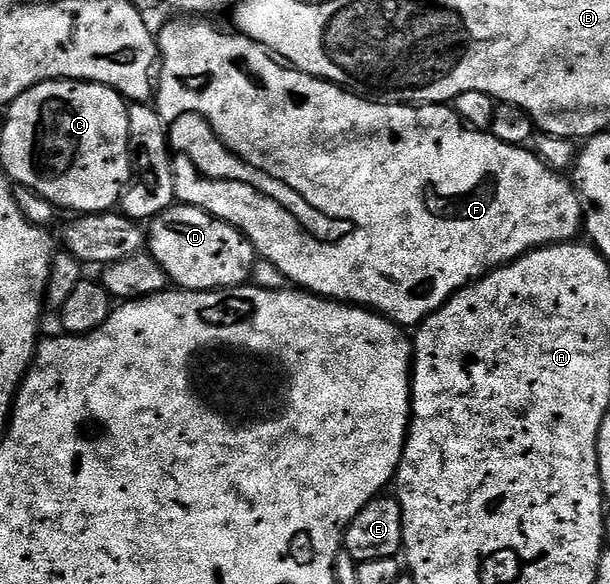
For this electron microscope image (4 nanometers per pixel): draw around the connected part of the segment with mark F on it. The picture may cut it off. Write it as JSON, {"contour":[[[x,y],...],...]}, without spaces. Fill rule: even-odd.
{"contour":[[[205,19],[181,20],[185,21],[167,22],[155,37],[159,50],[159,72],[155,77],[158,115],[167,123],[180,117],[197,120],[197,129],[189,133],[189,150],[173,157],[176,200],[183,205],[194,205],[196,209],[241,230],[258,254],[264,260],[266,257],[289,280],[286,282],[296,288],[317,297],[327,297],[331,301],[380,313],[398,327],[416,327],[458,291],[472,285],[486,273],[492,273],[494,269],[500,269],[542,245],[572,242],[576,238],[573,236],[582,232],[581,200],[577,198],[576,188],[562,174],[546,167],[536,152],[528,148],[503,143],[492,132],[469,128],[448,104],[391,105],[357,97],[348,89],[329,81],[320,81],[274,59],[269,50],[256,45],[248,37],[233,31],[224,33],[208,25]]]}

